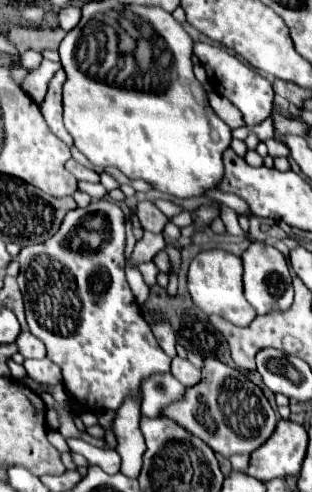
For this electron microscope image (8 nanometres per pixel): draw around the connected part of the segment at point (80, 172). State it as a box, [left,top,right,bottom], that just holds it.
[67,159,99,183]

